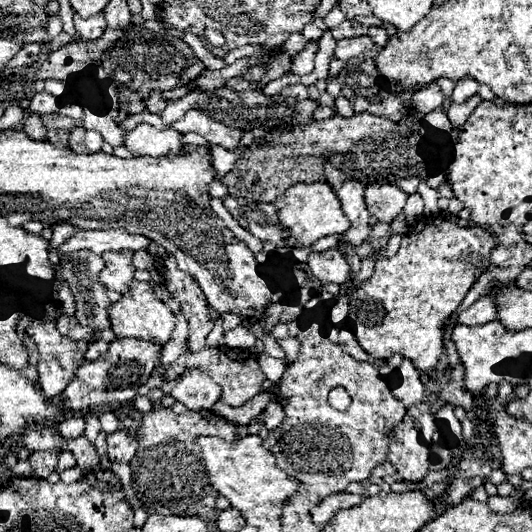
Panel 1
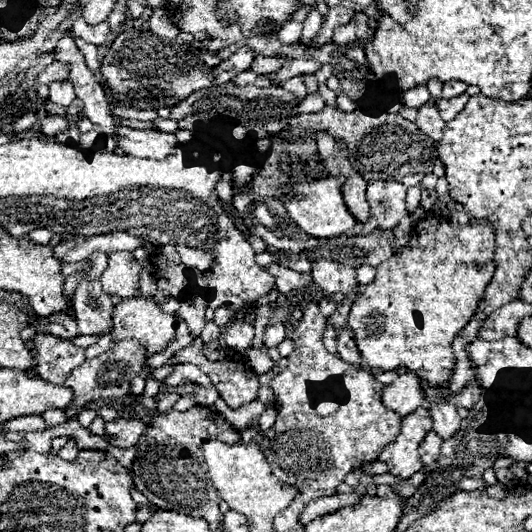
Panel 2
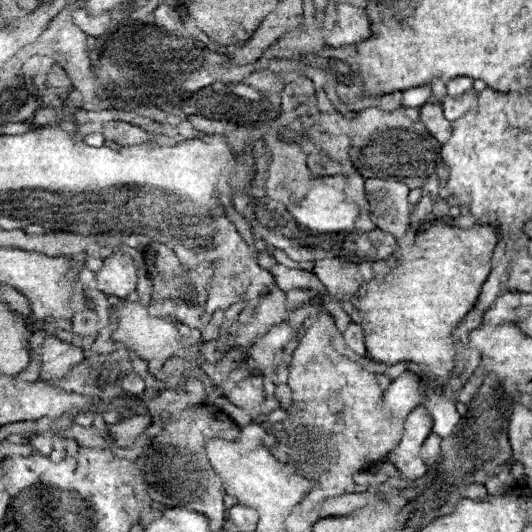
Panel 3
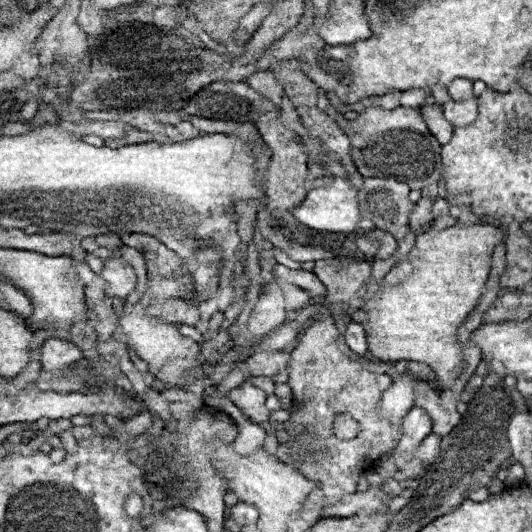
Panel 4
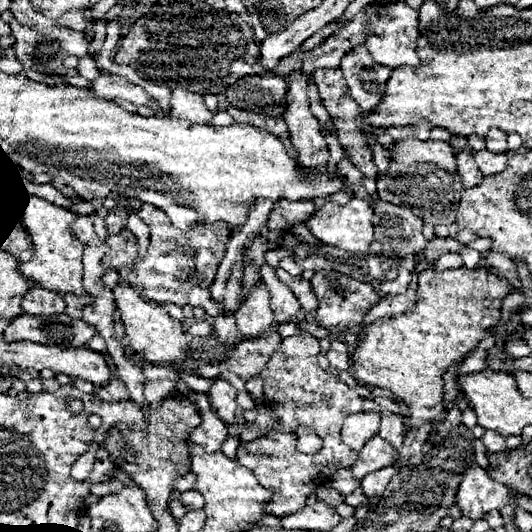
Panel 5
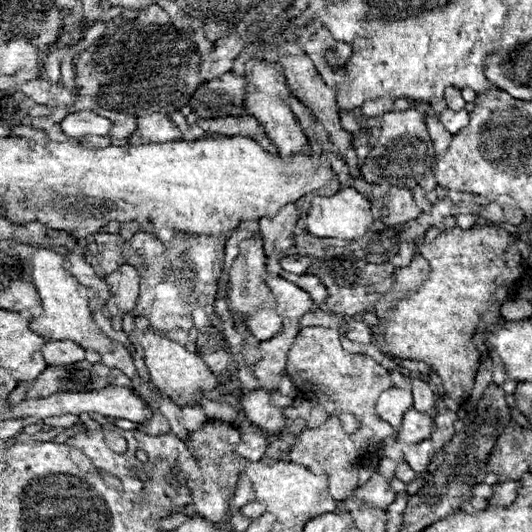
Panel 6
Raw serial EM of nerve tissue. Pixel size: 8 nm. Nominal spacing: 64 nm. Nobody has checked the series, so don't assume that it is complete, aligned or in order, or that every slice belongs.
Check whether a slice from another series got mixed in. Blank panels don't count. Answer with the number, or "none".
none

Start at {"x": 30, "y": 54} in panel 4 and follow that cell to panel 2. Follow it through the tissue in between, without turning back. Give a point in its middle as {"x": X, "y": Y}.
{"x": 58, "y": 71}

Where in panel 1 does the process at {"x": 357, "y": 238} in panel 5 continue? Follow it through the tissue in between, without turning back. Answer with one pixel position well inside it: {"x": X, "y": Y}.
{"x": 310, "y": 212}

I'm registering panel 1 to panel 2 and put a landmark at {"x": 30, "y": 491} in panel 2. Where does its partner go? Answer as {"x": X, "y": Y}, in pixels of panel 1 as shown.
{"x": 36, "y": 516}

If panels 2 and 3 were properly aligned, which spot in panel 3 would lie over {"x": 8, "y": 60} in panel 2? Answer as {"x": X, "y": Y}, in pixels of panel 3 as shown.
{"x": 5, "y": 51}

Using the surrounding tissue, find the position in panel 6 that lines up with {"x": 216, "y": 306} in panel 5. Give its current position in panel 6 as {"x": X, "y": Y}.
{"x": 223, "y": 319}

